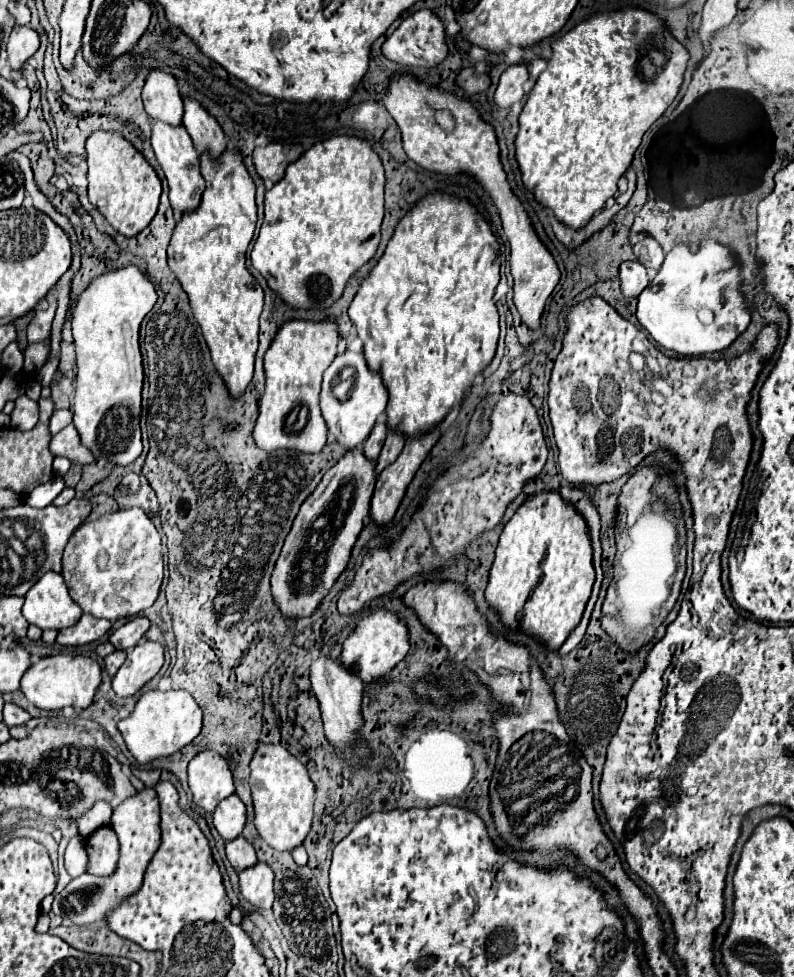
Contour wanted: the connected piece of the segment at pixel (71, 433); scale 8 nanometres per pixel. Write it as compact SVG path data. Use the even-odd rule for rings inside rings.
M72 424L66 426L62 432L58 432L56 436L52 436L50 450L54 456L66 456L68 460L76 460L80 464L92 464L94 462L92 452L80 442L80 434Z

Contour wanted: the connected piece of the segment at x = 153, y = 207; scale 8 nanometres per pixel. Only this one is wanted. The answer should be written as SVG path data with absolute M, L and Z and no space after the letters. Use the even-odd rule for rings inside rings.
M94 132L86 140L86 152L90 202L120 234L136 236L136 232L142 232L152 222L152 216L158 210L158 200L162 192L158 174L144 160L144 156L132 144L128 144L128 140L118 132Z

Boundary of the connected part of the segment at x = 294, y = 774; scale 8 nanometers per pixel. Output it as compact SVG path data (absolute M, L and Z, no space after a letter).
M260 744L250 762L250 788L254 798L254 826L262 840L278 852L292 852L310 832L314 808L314 784L308 770L280 744Z

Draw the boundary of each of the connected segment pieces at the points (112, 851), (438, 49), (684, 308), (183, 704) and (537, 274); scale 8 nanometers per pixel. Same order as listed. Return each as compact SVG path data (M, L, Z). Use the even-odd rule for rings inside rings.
M108 826L98 828L88 835L84 846L89 856L88 874L94 876L110 876L118 864L118 838L116 832Z
M428 8L416 10L408 18L400 22L400 26L394 30L394 34L384 42L382 46L384 56L392 62L398 62L402 66L412 66L412 68L432 68L438 66L446 56L448 56L448 46L446 46L446 32L442 20Z
M702 240L698 252L690 252L688 244L674 246L654 276L654 280L638 296L640 326L666 350L678 356L702 356L728 348L750 324L750 308L742 288L740 262L732 250L716 240ZM702 308L712 310L714 320L704 324L698 318Z
M148 690L136 702L134 712L118 722L118 730L126 742L126 748L140 764L178 752L200 734L200 728L202 710L192 698L192 694L186 690Z
M404 74L388 82L386 94L380 100L390 116L396 120L402 140L404 140L404 150L410 160L420 164L422 168L434 170L434 172L444 172L444 174L456 174L456 172L468 172L474 174L484 190L492 196L498 214L502 218L502 228L508 236L510 242L510 268L514 276L514 304L522 316L522 322L528 324L530 328L538 328L540 316L544 312L546 300L552 294L554 286L560 280L560 270L556 266L556 260L548 252L548 248L540 242L532 220L528 212L524 210L522 202L516 198L512 192L506 172L500 162L500 148L496 140L494 128L482 120L480 112L466 100L442 92L436 86L420 82L414 74ZM436 110L448 110L450 116L454 118L454 130L444 132L436 118Z

